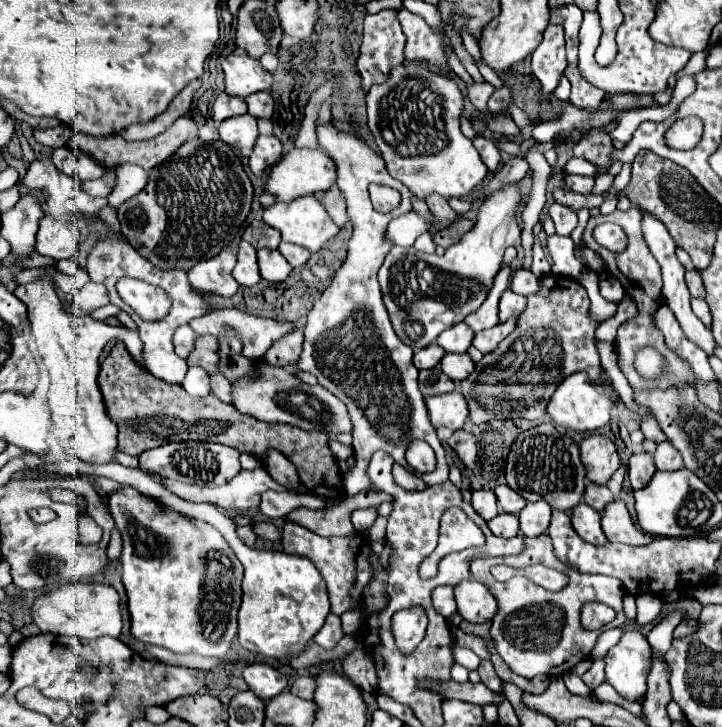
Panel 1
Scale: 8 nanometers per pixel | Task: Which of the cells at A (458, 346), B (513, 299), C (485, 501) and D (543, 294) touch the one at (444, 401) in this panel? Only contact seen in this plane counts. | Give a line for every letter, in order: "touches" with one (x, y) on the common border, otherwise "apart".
A: apart
B: apart
C: apart
D: touches (467, 404)

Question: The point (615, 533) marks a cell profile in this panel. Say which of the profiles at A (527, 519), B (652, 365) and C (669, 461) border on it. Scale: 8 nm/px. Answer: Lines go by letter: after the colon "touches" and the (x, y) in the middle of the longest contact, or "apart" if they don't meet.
A: apart
B: apart
C: apart

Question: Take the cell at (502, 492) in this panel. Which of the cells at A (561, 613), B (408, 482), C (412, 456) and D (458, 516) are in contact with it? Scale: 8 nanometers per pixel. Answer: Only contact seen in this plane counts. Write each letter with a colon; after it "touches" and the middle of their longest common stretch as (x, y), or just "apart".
A: apart
B: apart
C: apart
D: apart

